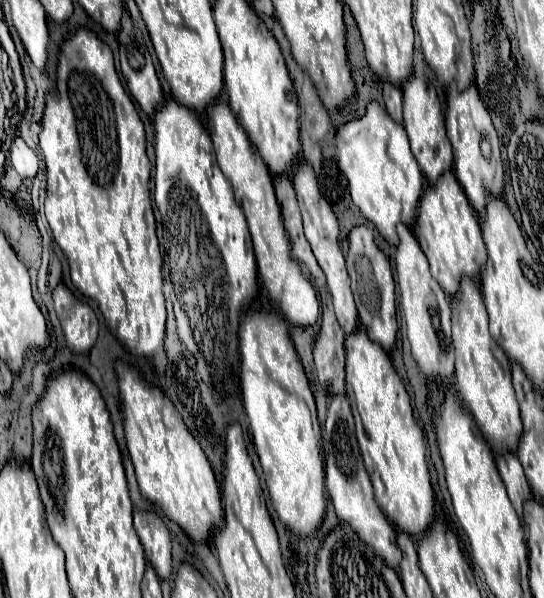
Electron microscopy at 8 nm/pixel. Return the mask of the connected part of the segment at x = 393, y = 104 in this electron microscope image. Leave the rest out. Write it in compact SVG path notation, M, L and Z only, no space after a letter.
M384 83L382 89L384 89L384 105L386 105L388 115L396 123L402 123L402 91L400 91L400 87L392 87L390 83Z

